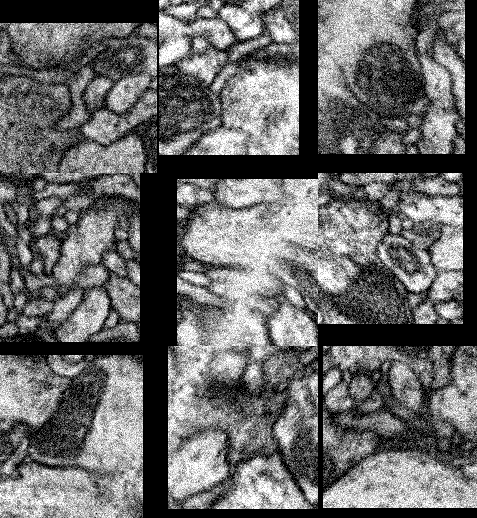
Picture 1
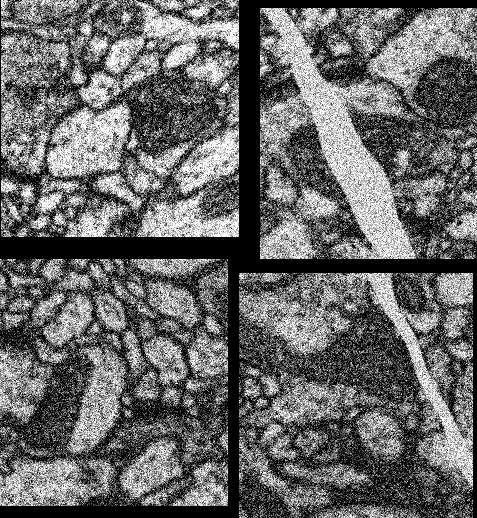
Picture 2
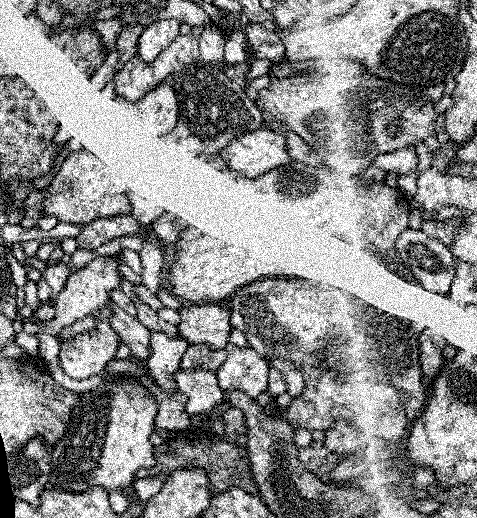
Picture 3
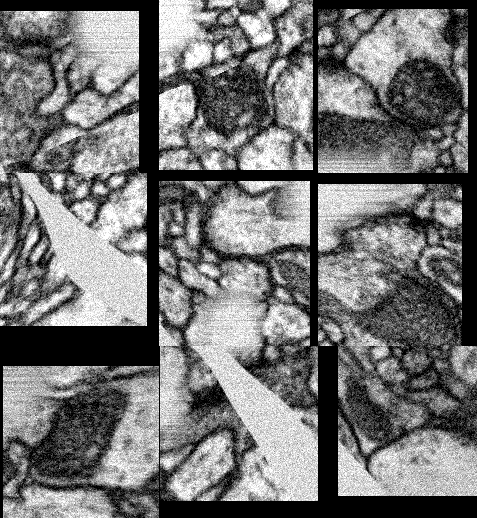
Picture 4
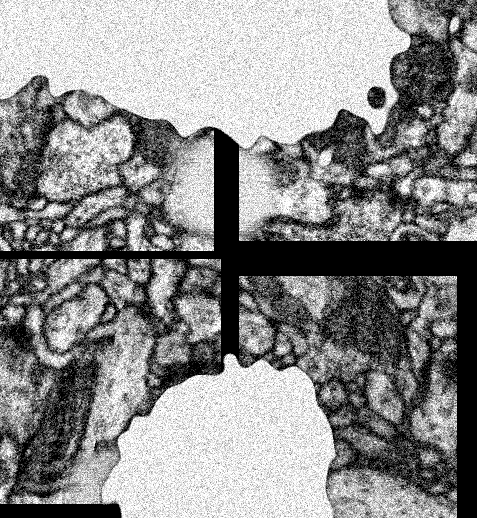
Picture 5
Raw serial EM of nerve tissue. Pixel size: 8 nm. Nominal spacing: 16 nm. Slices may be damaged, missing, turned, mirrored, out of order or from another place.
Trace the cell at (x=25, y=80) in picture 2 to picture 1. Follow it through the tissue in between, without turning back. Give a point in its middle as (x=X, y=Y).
(x=17, y=115)

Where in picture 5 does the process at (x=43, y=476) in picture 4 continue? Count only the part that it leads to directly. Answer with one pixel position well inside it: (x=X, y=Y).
(x=87, y=432)

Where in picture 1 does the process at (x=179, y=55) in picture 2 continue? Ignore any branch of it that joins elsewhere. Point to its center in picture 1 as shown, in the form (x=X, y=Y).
(x=172, y=50)

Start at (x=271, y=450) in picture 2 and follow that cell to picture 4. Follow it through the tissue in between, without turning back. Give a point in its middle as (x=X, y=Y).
(x=391, y=370)

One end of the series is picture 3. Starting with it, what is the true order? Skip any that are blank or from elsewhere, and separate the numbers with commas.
3, 5, 4, 1, 2

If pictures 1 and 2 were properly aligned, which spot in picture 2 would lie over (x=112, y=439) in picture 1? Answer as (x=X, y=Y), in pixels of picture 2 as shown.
(x=96, y=423)

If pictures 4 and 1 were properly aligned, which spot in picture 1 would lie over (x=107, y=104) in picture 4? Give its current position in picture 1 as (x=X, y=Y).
(x=119, y=123)

